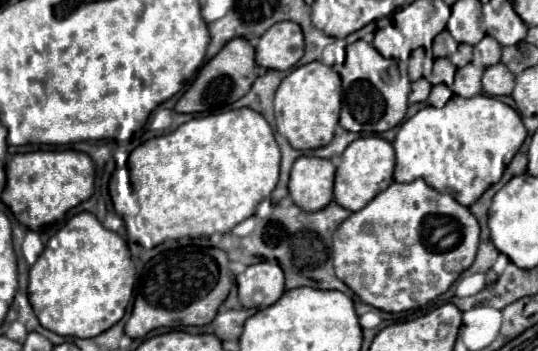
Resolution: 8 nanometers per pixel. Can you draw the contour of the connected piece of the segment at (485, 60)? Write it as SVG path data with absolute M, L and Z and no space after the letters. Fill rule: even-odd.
M484 36L476 46L474 46L474 58L472 58L472 64L478 66L478 68L488 68L492 64L498 64L500 62L500 56L502 56L502 46L490 38L490 36Z

